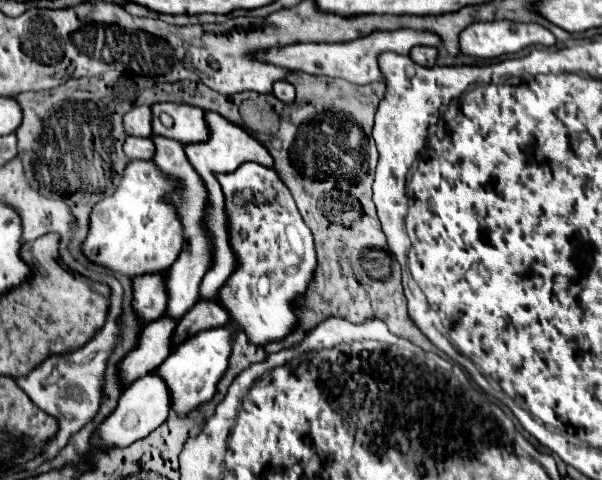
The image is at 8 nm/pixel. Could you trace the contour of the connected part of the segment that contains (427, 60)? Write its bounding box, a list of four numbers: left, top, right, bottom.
[410,46,438,66]

